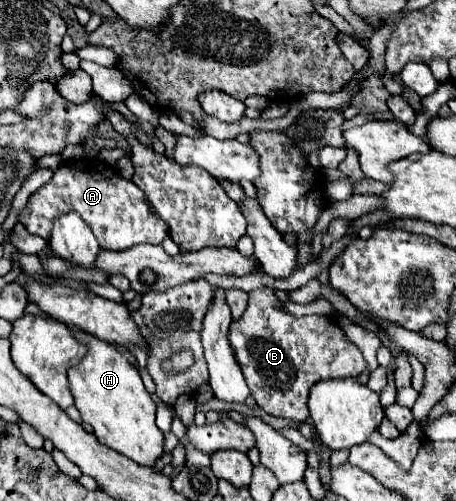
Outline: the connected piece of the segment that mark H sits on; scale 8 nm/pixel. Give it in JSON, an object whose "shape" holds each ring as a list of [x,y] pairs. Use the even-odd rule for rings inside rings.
{"shape":[[[79,327],[69,329],[73,337],[87,347],[87,355],[67,371],[75,407],[83,421],[93,427],[95,437],[103,445],[123,453],[139,465],[151,467],[163,453],[163,435],[155,425],[155,403],[145,389],[137,367],[111,343],[101,341]]]}

